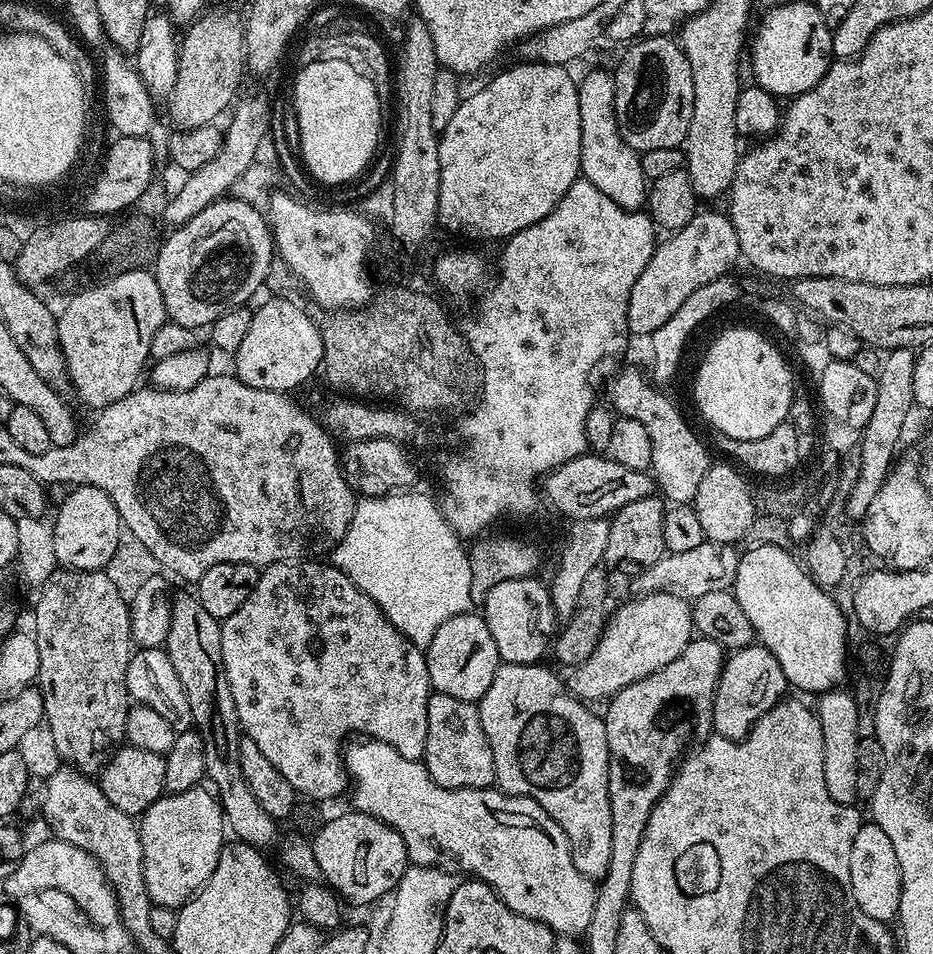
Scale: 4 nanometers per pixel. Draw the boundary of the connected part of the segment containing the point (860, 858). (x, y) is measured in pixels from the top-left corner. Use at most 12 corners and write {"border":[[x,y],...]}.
{"border":[[861,823],[850,848],[855,902],[899,915],[901,872],[886,832]]}

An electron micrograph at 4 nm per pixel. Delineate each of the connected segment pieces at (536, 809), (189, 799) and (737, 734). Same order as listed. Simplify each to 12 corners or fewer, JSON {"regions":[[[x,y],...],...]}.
{"regions":[[[360,738],[351,807],[413,865],[489,884],[510,910],[583,937],[596,884],[562,826],[495,786],[443,788]],[[204,786],[169,792],[138,827],[153,905],[179,909],[226,843]],[[763,644],[735,649],[714,690],[712,732],[743,740],[789,688]]]}

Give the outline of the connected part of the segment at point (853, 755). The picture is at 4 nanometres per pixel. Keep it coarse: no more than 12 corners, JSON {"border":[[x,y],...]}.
{"border":[[819,693],[822,778],[839,804],[858,800],[858,706]]}

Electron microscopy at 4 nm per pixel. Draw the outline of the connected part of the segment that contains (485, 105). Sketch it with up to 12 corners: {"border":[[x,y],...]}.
{"border":[[516,62],[439,133],[438,224],[503,242],[581,175],[578,84]]}

